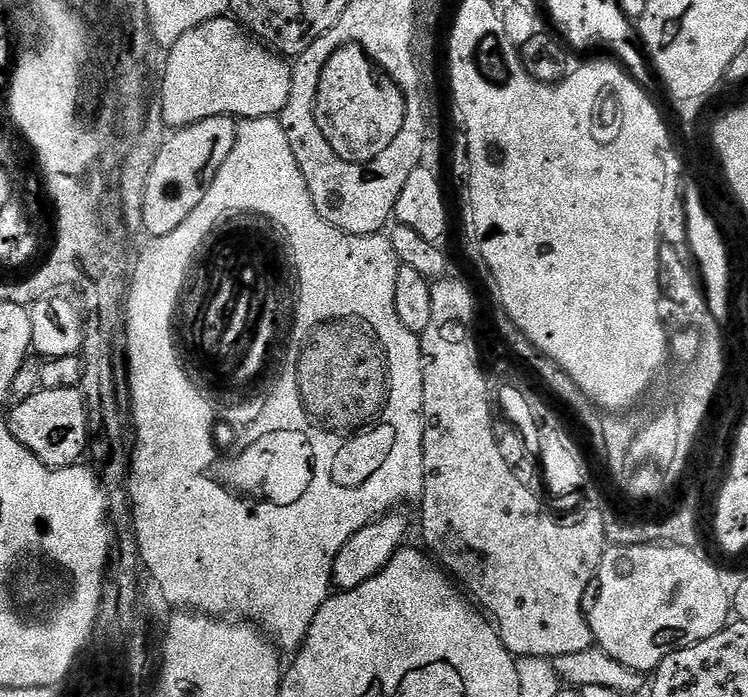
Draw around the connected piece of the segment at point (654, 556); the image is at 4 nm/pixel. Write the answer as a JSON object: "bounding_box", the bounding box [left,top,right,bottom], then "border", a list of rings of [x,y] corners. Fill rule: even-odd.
{"bounding_box":[586,543,732,674],"border":[[[647,543],[605,547],[595,589],[596,601],[593,604],[591,601],[586,616],[595,647],[614,658],[614,662],[622,662],[622,666],[641,674],[655,672],[663,660],[678,650],[714,638],[714,634],[728,627],[732,612],[729,585],[724,585],[719,570],[706,557],[699,556],[697,549]]]}

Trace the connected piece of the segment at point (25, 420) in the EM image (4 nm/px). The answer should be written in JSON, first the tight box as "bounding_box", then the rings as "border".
{"bounding_box":[6,388,90,468],"border":[[[40,388],[34,394],[25,396],[11,405],[12,413],[6,420],[6,427],[14,438],[30,454],[51,468],[70,468],[81,463],[84,451],[90,445],[88,432],[87,404],[80,388],[46,390]]]}

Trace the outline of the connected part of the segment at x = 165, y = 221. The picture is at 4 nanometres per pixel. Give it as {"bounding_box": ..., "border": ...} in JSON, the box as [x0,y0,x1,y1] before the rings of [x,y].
{"bounding_box":[139,116,238,237],"border":[[[215,116],[202,122],[194,122],[185,128],[177,128],[165,139],[148,175],[142,218],[139,221],[148,231],[149,237],[170,234],[170,230],[178,230],[178,226],[182,226],[182,222],[190,218],[194,206],[202,202],[218,170],[222,170],[222,162],[230,158],[237,131],[238,124],[233,117]]]}

